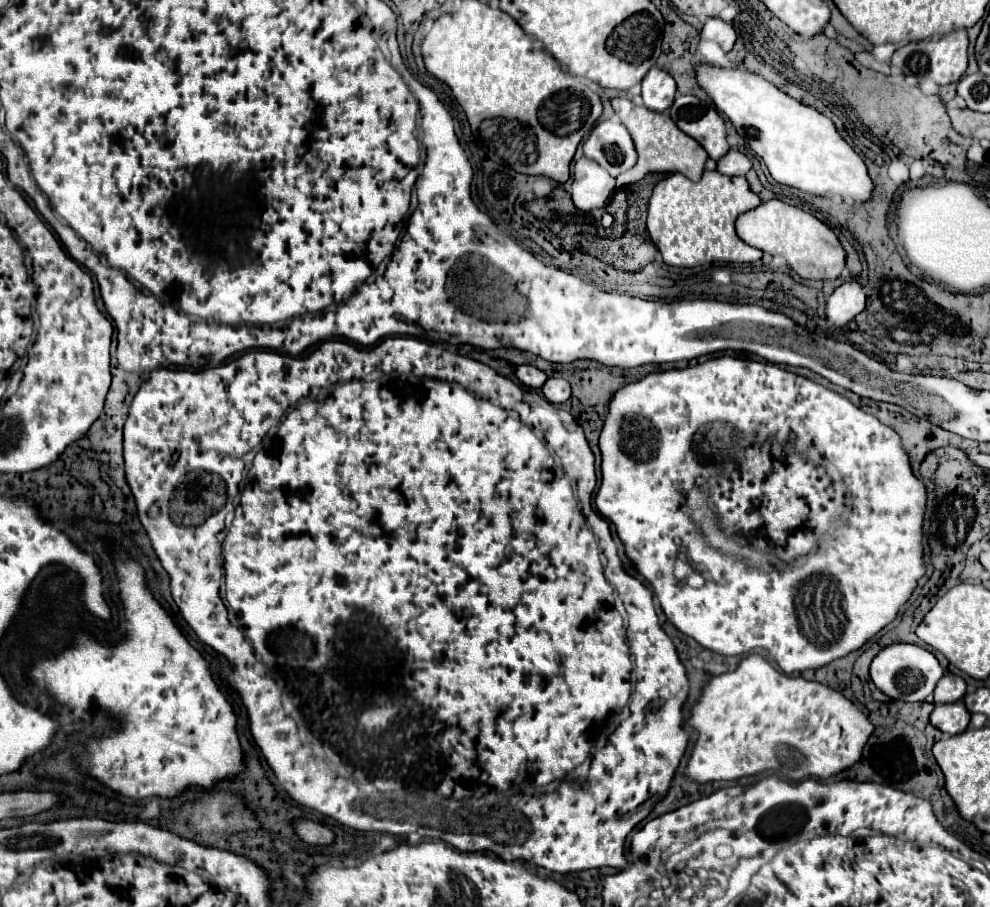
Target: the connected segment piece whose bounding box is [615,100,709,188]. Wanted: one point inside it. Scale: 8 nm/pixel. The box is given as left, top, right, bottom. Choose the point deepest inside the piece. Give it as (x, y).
(662, 147)

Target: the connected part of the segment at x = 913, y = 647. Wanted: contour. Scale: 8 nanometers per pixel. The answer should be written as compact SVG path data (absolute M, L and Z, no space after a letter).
M891 644L883 648L873 658L869 672L871 672L871 680L883 694L887 694L893 700L903 700L903 702L927 700L927 696L933 694L933 688L939 682L939 678L945 674L939 660L929 650L917 644Z

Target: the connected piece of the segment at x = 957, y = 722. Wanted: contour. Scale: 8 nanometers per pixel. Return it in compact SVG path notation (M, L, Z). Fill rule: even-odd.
M963 702L939 704L931 712L931 724L947 734L961 734L969 726L969 712Z

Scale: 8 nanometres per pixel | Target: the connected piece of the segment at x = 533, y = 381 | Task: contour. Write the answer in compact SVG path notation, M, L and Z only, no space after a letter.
M531 364L517 366L515 376L517 376L525 386L529 386L529 388L541 388L541 386L545 384L545 380L547 380L545 372L541 372L539 368L535 368L535 366L531 366Z

